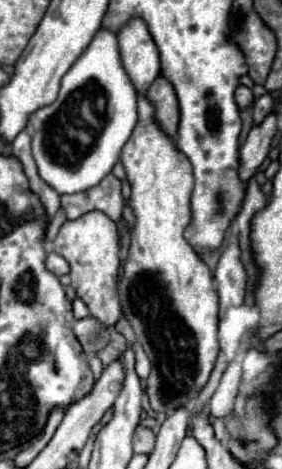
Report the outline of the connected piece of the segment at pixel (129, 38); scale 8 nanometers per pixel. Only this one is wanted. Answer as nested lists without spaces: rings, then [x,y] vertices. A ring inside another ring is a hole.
[[[134,18],[118,32],[118,46],[122,52],[124,68],[138,94],[146,94],[150,84],[160,76],[158,48],[144,24]]]

